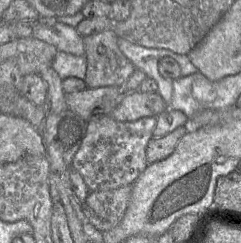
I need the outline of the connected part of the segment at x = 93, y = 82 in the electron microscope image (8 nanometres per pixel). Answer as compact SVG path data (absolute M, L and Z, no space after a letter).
M113 28L83 37L87 60L87 88L107 86L123 88L136 70L118 46L119 37Z

